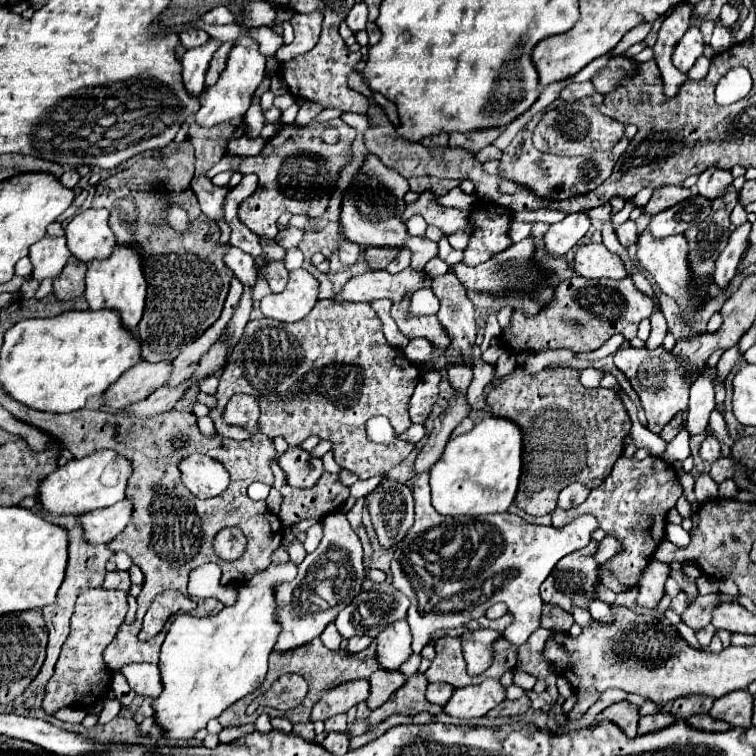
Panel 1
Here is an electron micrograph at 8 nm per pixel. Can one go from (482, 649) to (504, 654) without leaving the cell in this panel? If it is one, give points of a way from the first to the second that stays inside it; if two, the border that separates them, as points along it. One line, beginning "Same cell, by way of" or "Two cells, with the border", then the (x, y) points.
Two cells, with the border (482, 676), (493, 664), (495, 643), (503, 637)

